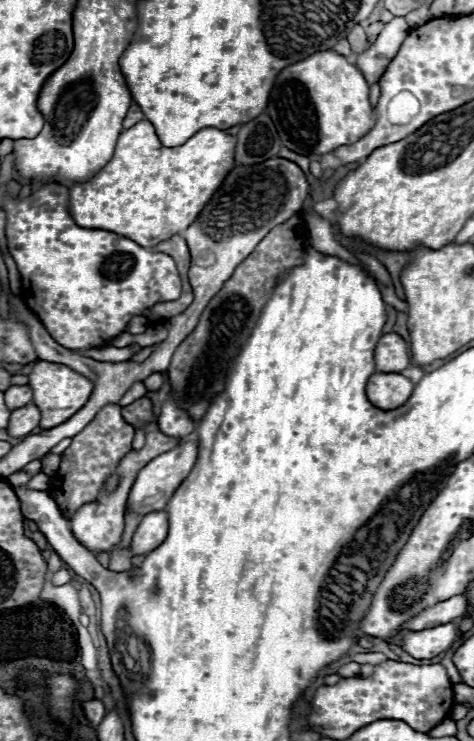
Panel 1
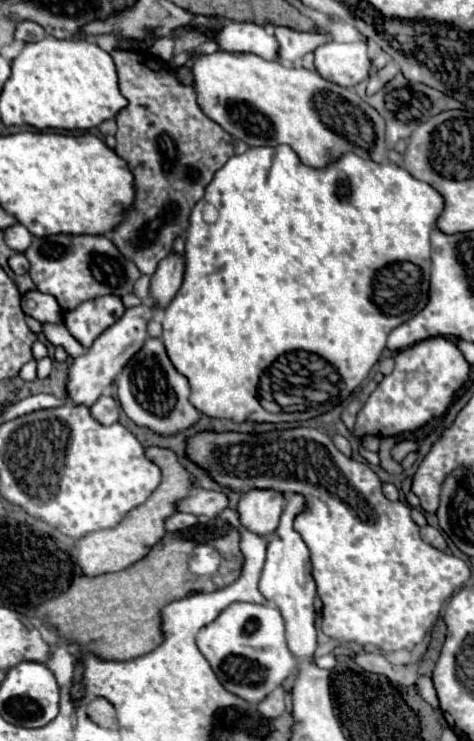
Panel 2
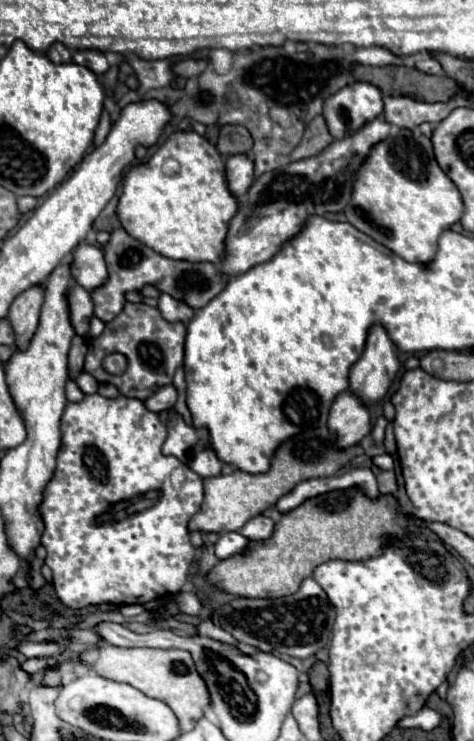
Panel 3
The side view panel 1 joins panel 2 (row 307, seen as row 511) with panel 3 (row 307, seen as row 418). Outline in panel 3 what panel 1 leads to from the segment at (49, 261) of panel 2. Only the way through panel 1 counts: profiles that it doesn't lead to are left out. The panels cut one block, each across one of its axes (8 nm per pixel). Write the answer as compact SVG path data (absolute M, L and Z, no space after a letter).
M116 228L110 232L110 240L108 244L102 246L102 252L104 252L106 266L108 266L108 280L102 286L92 290L94 316L98 316L102 322L110 322L120 314L120 310L126 304L126 298L124 298L126 292L142 290L142 286L146 284L156 286L160 292L166 292L174 296L176 300L190 304L196 310L202 308L202 304L208 304L226 286L226 278L218 272L216 264L164 258L152 248L148 248L146 244L128 236L124 228Z

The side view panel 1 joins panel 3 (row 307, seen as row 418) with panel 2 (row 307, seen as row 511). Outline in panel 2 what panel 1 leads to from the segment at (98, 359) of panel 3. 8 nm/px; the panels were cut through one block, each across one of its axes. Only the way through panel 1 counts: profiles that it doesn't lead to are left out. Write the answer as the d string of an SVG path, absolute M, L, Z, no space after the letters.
M102 296L94 300L82 302L76 310L68 312L64 316L64 324L70 330L70 334L84 346L90 348L90 344L124 314L124 304L118 296Z

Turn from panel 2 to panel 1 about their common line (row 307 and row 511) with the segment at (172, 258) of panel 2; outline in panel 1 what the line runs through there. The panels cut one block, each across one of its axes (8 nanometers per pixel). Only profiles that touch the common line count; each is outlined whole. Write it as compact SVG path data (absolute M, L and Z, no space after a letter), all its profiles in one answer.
M150 512L142 518L132 538L132 554L148 554L158 548L168 532L168 512Z

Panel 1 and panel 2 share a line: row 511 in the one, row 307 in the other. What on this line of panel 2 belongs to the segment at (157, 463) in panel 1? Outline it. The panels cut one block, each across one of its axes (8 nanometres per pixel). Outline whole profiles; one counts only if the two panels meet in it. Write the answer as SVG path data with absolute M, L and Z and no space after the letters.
M134 306L128 308L124 312L124 316L112 324L106 332L102 332L90 350L86 350L80 358L72 360L72 368L70 368L70 376L68 376L68 392L70 392L70 402L74 404L84 404L84 406L92 406L98 396L102 394L104 388L108 388L114 378L118 376L118 372L130 362L130 358L142 348L142 344L148 338L146 326L148 322L154 318L154 314L160 308L156 306Z

